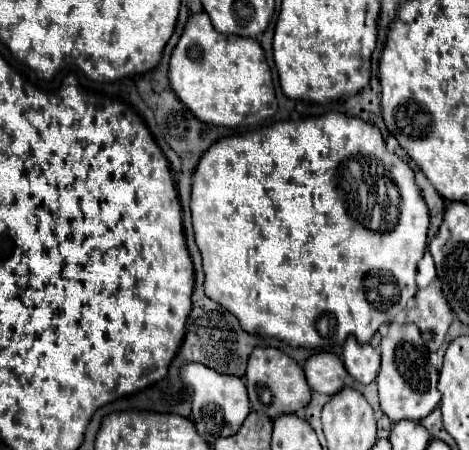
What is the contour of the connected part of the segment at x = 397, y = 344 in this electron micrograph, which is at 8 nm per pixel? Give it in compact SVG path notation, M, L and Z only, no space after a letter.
M390 323L388 333L382 337L380 351L382 351L382 367L376 381L378 381L382 411L388 415L392 423L402 419L408 421L424 419L440 403L442 395L436 387L438 371L430 365L426 341L422 339L418 327L406 323L404 325Z

